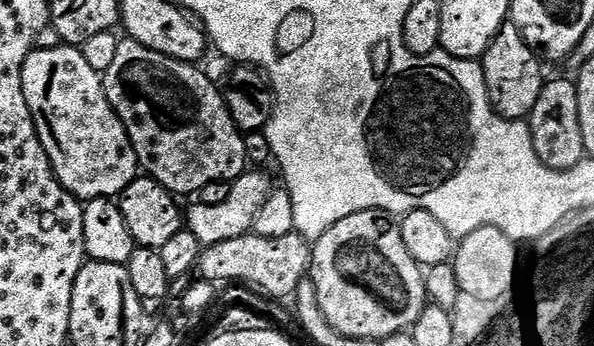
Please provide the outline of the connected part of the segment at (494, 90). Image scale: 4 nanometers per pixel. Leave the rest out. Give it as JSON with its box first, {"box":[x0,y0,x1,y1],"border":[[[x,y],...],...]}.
{"box":[482,24,546,119],"border":[[[505,24],[498,32],[498,36],[494,36],[490,48],[484,54],[482,65],[493,111],[503,118],[527,119],[534,104],[538,104],[538,96],[545,84],[546,75],[540,71],[541,59],[535,50],[528,47],[519,28]]]}

